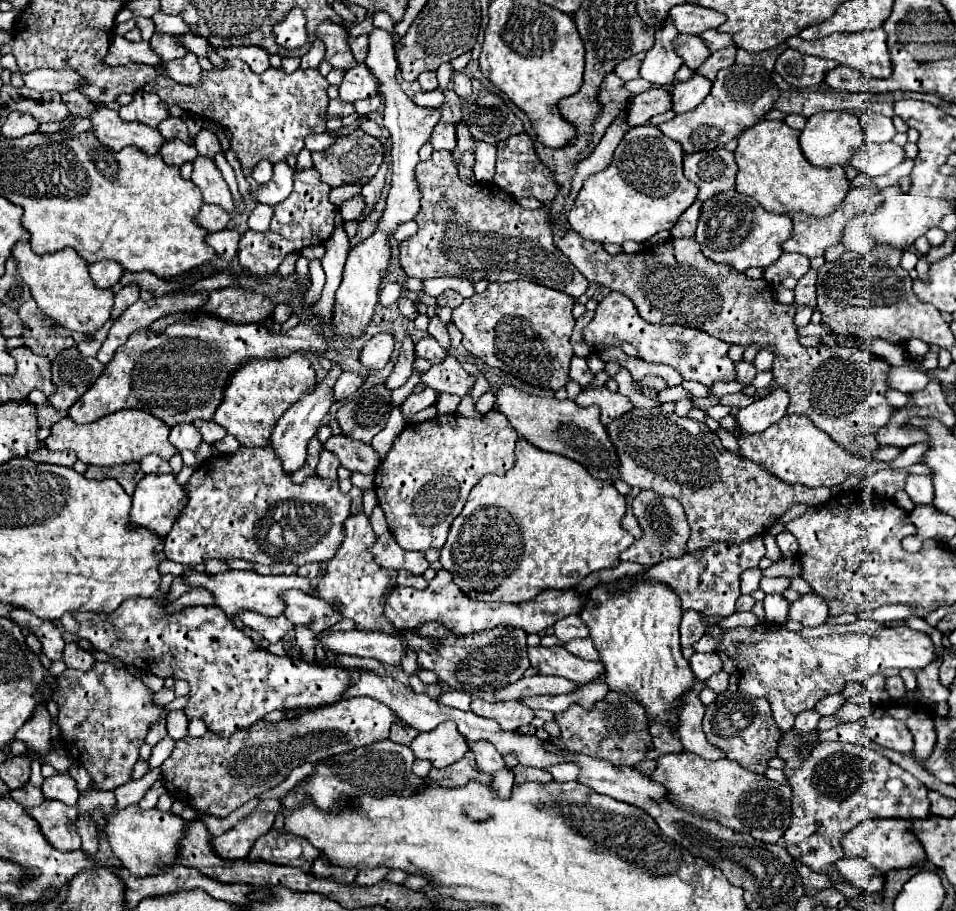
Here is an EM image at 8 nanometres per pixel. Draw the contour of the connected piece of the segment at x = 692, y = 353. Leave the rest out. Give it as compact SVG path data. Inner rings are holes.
M610 292L595 310L595 315L582 330L582 338L592 344L594 352L606 347L619 347L622 342L630 342L638 348L642 360L668 364L682 374L684 380L694 380L704 386L712 386L718 380L732 382L736 378L734 362L728 358L730 344L714 338L706 332L686 328L686 326L666 326L666 324L648 324L640 318L630 298L620 292Z

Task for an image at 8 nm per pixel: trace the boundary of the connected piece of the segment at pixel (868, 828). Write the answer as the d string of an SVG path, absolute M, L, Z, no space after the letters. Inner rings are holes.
M864 820L844 836L842 848L844 856L868 858L880 872L912 868L926 862L924 848L920 846L918 838L910 832L908 820Z

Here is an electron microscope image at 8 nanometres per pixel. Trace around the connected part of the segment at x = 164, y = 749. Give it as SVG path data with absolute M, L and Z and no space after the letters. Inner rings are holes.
M164 736L164 738L152 748L152 756L150 756L150 760L148 760L150 768L160 766L160 764L172 754L172 746L174 746L174 740L172 740L170 736Z

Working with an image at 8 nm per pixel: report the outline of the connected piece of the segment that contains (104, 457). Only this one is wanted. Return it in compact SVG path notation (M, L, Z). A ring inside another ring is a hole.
M120 410L110 416L104 416L88 426L74 424L68 416L52 426L52 434L44 440L44 446L50 450L72 450L78 460L92 466L120 466L128 462L140 462L148 454L156 454L164 460L170 460L178 450L168 440L170 428L156 416L144 410Z

